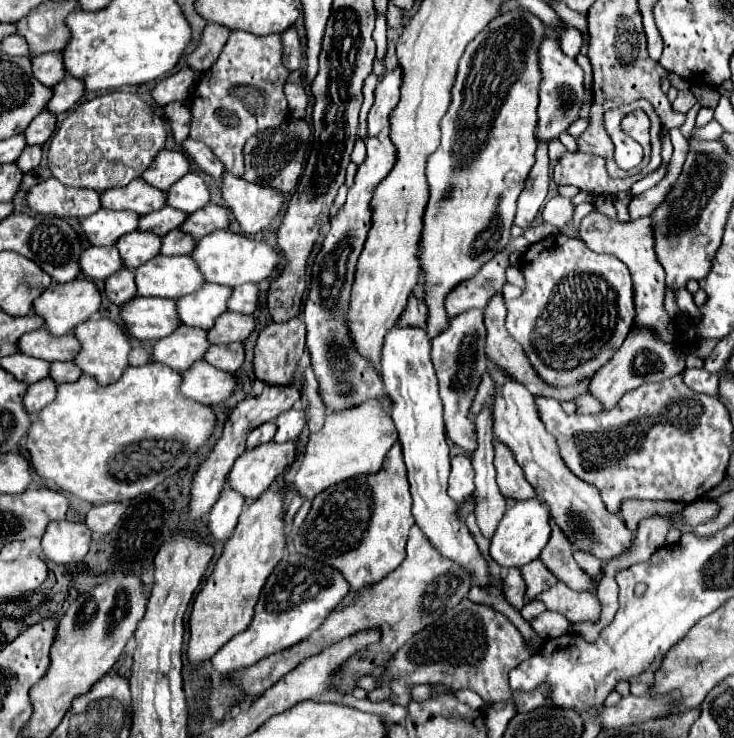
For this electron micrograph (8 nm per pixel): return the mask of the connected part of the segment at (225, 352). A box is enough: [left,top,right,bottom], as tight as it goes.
[204,342,244,372]

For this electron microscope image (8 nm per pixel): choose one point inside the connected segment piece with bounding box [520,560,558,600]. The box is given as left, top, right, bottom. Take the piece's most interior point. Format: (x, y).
(537, 578)

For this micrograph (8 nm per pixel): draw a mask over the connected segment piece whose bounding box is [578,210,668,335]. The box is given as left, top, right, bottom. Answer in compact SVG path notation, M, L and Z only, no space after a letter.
M590 212L582 222L580 222L580 238L582 242L594 250L594 252L602 252L602 254L612 254L618 260L622 260L630 274L632 274L632 284L634 284L634 302L636 302L636 318L634 325L652 326L662 334L661 318L668 318L664 309L664 298L666 292L665 271L656 256L654 256L654 248L652 248L652 226L650 226L650 218L642 218L642 220L630 220L630 222L618 222L618 220L610 220L606 216L602 216L600 212Z

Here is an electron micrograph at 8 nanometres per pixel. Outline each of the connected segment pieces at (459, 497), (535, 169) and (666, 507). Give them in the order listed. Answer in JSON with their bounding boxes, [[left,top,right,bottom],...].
[[448,454,474,502],[514,144,550,228],[620,500,686,534]]

